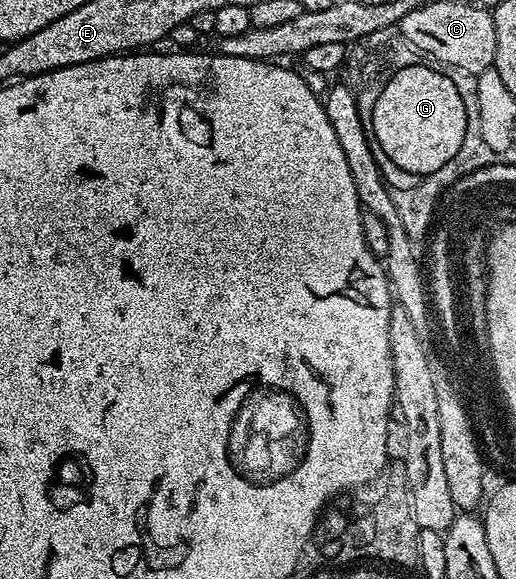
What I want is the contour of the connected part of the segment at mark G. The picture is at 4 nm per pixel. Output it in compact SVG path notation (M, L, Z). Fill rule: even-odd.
M424 62L399 70L383 87L373 112L371 136L376 147L381 148L387 158L391 158L395 167L404 166L406 170L413 172L438 170L437 164L446 164L446 158L453 156L453 151L459 150L467 129L467 112L464 110L463 98L455 88L455 84L451 78L445 76L444 71L428 66L433 67Z

